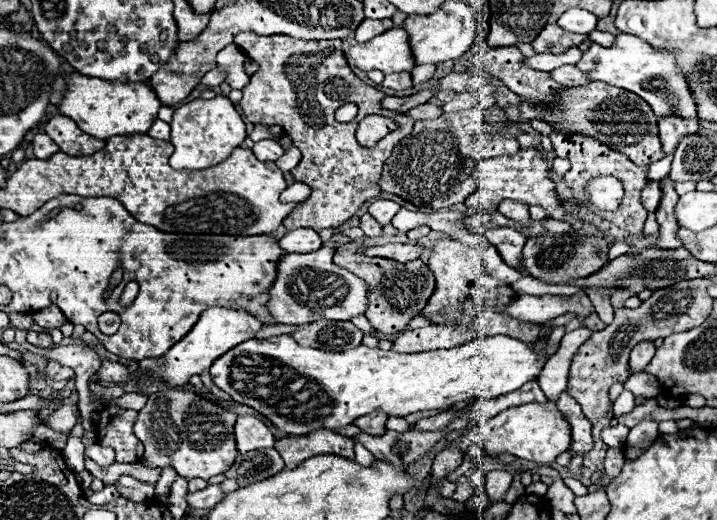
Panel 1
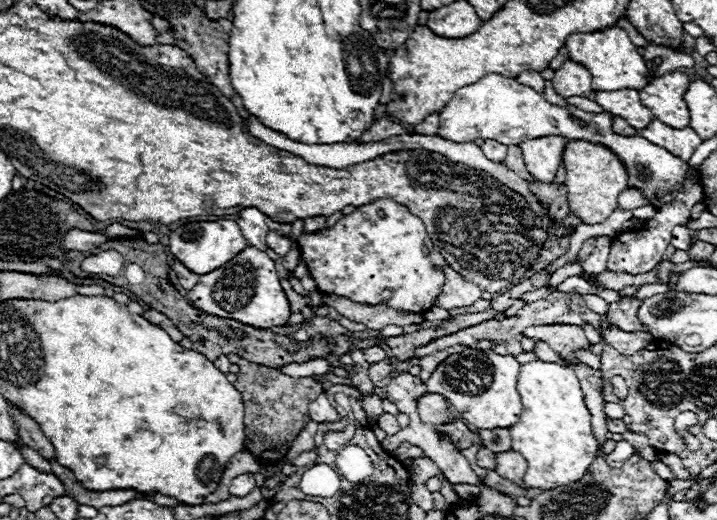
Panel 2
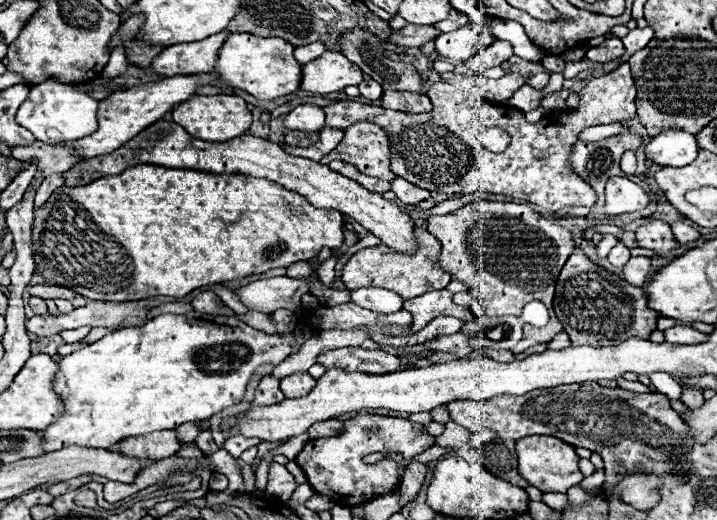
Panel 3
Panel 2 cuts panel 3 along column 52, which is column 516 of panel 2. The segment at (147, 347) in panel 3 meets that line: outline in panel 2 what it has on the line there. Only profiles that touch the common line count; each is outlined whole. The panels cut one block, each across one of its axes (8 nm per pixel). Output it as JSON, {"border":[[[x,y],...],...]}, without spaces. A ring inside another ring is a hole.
{"border":[[[534,360],[534,362],[520,366],[516,388],[520,390],[522,414],[520,414],[520,420],[516,422],[516,426],[510,428],[510,436],[512,436],[512,450],[520,452],[528,462],[528,472],[524,474],[526,486],[550,490],[550,488],[566,486],[570,482],[580,480],[580,476],[584,476],[586,468],[596,458],[598,444],[596,444],[596,438],[592,436],[590,412],[586,410],[584,394],[582,394],[582,388],[580,388],[580,382],[578,382],[574,370],[568,366],[556,364],[556,362]]]}

